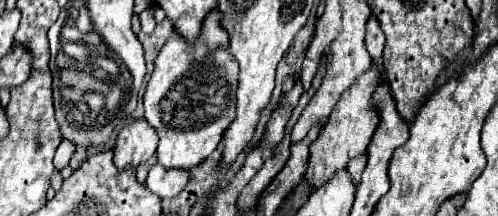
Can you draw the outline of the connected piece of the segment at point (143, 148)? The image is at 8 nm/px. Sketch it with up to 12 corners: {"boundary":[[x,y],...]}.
{"boundary":[[139,118],[113,148],[119,170],[137,168],[157,148],[157,134]]}

